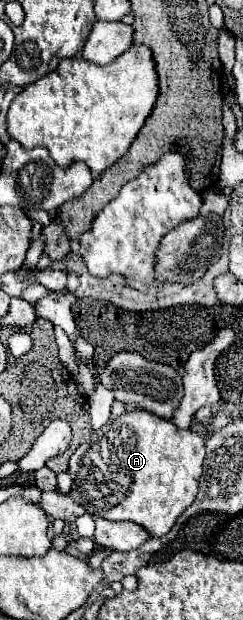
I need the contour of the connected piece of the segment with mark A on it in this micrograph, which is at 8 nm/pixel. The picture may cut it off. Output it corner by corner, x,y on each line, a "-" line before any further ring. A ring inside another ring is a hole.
150,411
124,413
96,429
70,457
68,473
72,477
70,497
86,509
86,513
110,521
132,521
142,525
150,537
166,535
174,521
194,503
198,493
198,479
206,457
206,439
191,428
178,429
172,421
162,419

